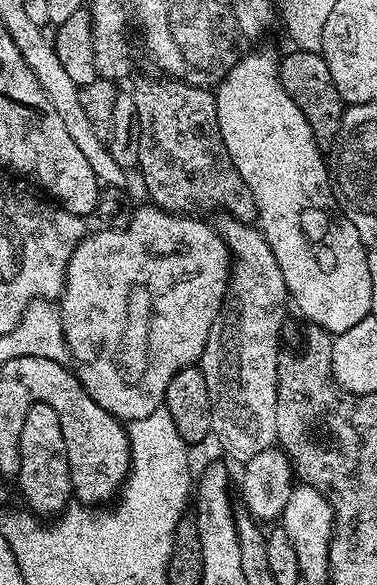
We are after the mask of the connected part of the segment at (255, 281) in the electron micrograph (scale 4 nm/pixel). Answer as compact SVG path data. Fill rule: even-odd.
M220 214L215 217L214 227L232 253L232 274L228 277L224 304L210 330L198 367L206 378L206 390L210 390L214 440L224 447L226 455L247 462L276 444L276 387L278 358L282 351L280 327L284 324L284 311L290 308L290 297L278 258L274 258L274 250L270 250L264 233L255 223L247 224L233 216Z

